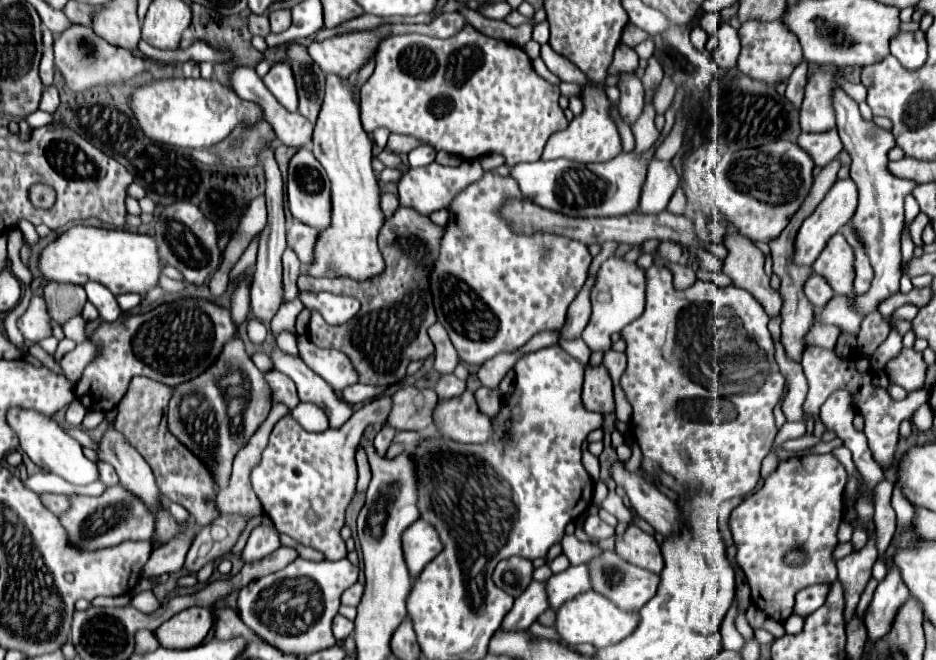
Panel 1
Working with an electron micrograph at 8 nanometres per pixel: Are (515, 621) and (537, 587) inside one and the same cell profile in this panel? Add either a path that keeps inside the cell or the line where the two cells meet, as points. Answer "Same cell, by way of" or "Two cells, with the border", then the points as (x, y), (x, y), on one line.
Same cell, by way of (524, 601)

